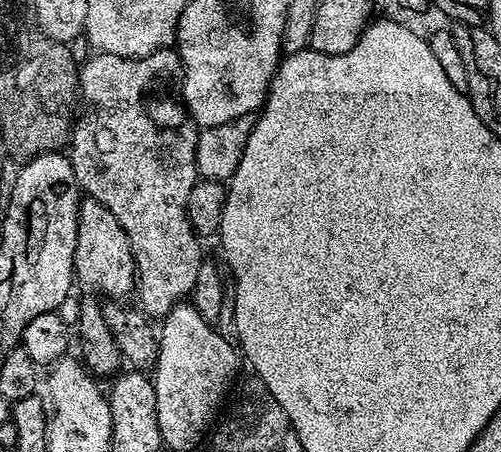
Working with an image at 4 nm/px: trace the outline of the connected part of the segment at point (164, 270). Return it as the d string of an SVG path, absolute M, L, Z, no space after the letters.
M174 48L157 50L143 58L125 58L124 56L103 54L101 52L91 53L86 61L81 63L78 72L78 85L80 87L81 97L86 97L94 105L94 122L98 126L92 127L90 134L86 130L75 129L68 143L68 157L81 193L89 198L95 198L100 204L104 204L104 208L108 208L108 212L112 212L112 216L116 216L116 220L120 220L120 228L124 228L124 232L128 236L130 247L132 248L132 256L134 257L136 295L138 294L138 301L136 302L154 320L165 318L173 306L179 305L185 299L182 298L185 294L187 297L193 291L194 285L196 284L196 276L200 272L200 264L204 260L202 246L198 243L201 242L199 235L195 234L194 226L190 222L190 217L186 211L188 196L192 192L194 185L200 180L198 165L196 164L196 144L198 143L200 127L190 117L185 105L177 97L174 97L175 99L170 98L169 92L166 91L166 86L174 86L174 88L181 87L182 76L182 58L179 56L177 49Z

